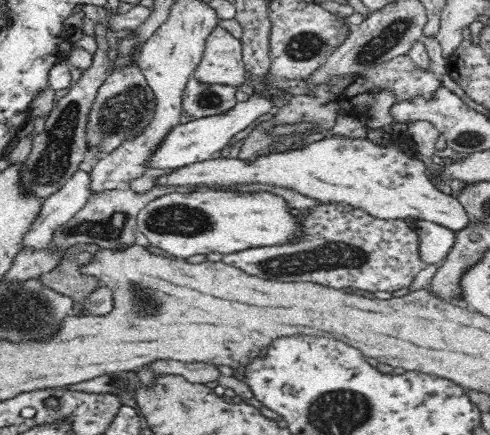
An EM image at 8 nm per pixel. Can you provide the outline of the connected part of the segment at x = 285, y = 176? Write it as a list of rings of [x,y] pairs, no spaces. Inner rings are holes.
[[[406,134],[393,135],[391,143],[378,144],[370,139],[349,138],[344,135],[334,135],[329,138],[312,142],[301,149],[270,153],[256,157],[254,162],[231,157],[219,157],[216,159],[195,162],[194,164],[173,169],[172,172],[158,176],[155,181],[157,186],[185,186],[186,188],[198,188],[198,186],[238,186],[238,184],[268,184],[289,188],[312,199],[320,200],[320,203],[335,203],[349,205],[361,209],[364,213],[382,219],[395,220],[396,218],[410,218],[428,220],[444,226],[454,232],[466,229],[470,226],[468,213],[458,199],[451,195],[442,194],[431,182],[426,174],[426,167],[422,160],[414,157],[416,154],[413,142],[408,140]]]

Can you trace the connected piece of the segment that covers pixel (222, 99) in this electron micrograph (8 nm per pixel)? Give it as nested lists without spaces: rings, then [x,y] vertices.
[[[192,75],[183,90],[183,110],[197,119],[226,112],[237,103],[236,91],[234,86],[204,84]]]

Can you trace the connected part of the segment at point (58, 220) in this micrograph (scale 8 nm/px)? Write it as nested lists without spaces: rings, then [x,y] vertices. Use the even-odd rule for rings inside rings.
[[[78,170],[53,196],[44,199],[36,222],[32,222],[28,234],[24,234],[23,248],[46,248],[53,233],[86,206],[92,196],[90,183],[90,175]]]

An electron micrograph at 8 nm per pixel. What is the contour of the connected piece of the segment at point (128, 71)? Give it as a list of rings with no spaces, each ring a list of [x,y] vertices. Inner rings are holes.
[[[136,63],[121,69],[112,69],[98,87],[96,98],[89,110],[86,127],[87,146],[97,146],[102,152],[110,154],[122,142],[134,138],[134,134],[140,134],[148,126],[154,110],[156,97]]]

